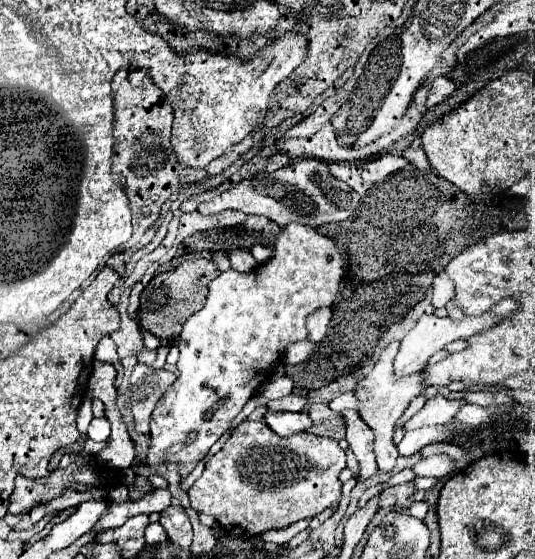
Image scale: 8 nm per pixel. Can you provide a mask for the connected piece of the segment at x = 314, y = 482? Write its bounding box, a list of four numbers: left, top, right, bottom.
[189,421,345,537]

